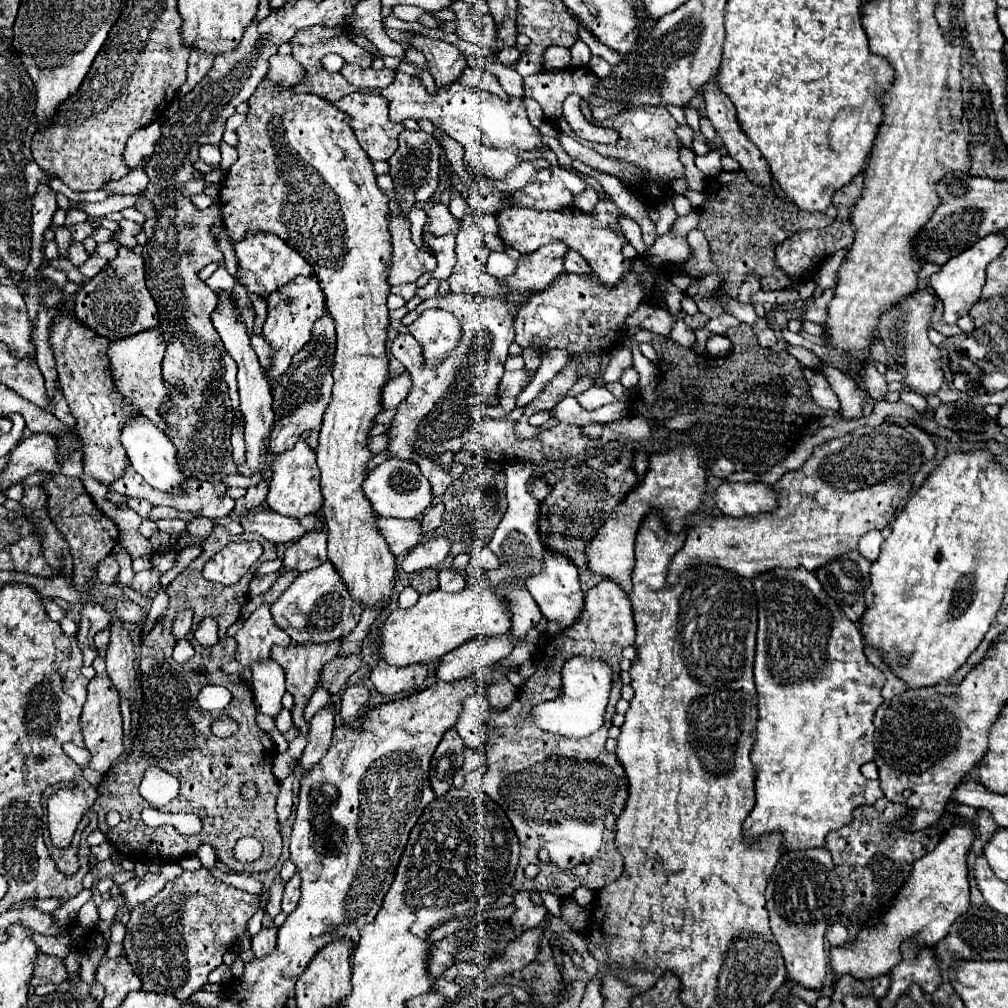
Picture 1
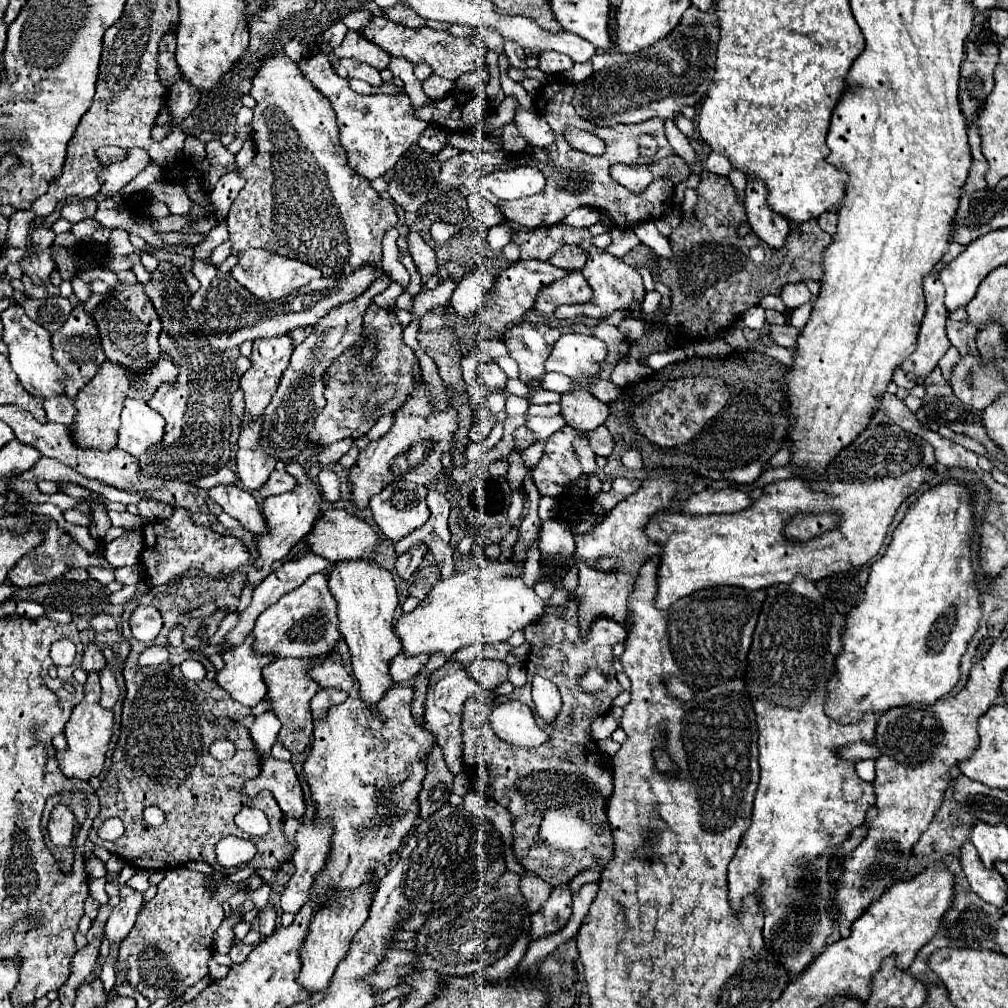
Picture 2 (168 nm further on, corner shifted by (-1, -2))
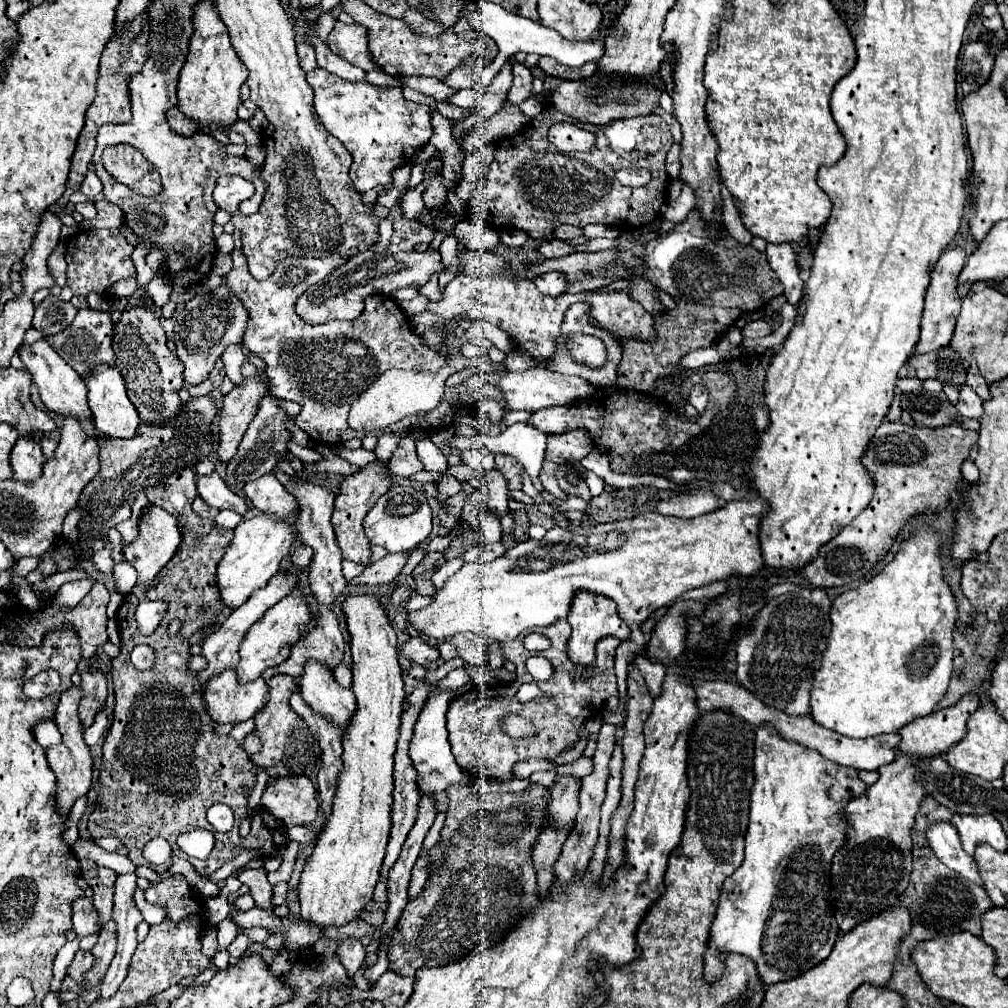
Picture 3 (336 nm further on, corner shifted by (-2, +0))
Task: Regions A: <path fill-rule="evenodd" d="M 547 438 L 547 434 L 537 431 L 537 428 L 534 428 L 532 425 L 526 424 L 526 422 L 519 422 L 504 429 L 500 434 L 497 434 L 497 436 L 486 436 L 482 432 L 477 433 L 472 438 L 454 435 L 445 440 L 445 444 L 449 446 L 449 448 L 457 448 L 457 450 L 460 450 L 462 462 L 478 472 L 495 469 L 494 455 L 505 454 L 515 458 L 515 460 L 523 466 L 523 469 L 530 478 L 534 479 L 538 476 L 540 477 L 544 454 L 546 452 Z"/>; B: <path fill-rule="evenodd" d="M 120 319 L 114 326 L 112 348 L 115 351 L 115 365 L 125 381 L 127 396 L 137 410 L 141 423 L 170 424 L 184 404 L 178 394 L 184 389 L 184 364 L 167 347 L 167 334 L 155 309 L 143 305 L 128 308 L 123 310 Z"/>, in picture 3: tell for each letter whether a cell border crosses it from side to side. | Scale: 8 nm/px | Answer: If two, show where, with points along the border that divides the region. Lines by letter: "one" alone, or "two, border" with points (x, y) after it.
A: two, border (461, 451), (463, 449), (484, 447), (494, 454)
B: one

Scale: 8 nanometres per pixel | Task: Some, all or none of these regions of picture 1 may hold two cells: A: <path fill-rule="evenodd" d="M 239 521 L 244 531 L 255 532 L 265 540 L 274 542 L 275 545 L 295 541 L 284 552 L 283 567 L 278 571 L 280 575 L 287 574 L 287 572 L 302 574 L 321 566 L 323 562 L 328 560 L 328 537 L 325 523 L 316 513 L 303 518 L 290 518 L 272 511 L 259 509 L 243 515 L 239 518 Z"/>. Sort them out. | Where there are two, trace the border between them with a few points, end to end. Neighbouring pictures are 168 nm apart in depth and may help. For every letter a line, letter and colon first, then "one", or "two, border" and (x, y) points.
A: two, border (324, 528), (307, 531), (295, 541)

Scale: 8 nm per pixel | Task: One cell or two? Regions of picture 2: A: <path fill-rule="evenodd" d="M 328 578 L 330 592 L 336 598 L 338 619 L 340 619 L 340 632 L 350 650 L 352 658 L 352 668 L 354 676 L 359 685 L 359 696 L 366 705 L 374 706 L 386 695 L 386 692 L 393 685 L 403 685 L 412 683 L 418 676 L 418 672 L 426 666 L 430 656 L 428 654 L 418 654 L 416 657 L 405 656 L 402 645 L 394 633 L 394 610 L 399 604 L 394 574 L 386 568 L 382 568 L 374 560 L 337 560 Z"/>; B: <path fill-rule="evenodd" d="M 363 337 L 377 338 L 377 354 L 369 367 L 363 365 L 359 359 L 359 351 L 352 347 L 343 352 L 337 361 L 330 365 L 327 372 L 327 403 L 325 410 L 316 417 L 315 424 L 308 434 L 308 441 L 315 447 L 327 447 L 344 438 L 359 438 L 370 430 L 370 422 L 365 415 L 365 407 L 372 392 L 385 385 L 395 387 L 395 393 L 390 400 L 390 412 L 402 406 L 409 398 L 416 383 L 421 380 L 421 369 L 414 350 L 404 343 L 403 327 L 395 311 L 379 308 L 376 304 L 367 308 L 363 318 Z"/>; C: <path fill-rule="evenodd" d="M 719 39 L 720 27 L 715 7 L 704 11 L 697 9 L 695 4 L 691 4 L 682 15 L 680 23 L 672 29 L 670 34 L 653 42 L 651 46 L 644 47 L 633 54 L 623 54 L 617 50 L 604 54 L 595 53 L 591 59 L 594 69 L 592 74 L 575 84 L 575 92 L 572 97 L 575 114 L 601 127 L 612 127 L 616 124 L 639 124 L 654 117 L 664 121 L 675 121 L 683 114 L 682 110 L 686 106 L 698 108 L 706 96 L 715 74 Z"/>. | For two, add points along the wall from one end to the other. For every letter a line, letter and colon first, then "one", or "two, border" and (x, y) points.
A: two, border (402, 653), (399, 653), (388, 664), (388, 676), (393, 684)
B: one
C: one

